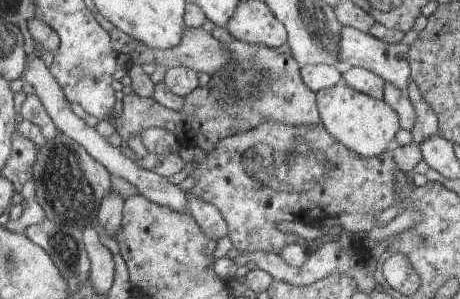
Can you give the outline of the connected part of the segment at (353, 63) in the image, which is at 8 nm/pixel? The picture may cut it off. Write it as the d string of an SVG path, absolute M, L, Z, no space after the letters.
M344 26L341 35L341 60L342 65L347 67L363 67L371 72L378 74L384 78L386 82L393 83L402 91L407 90L410 85L411 66L407 60L409 54L409 45L397 43L394 45L387 44L385 41L379 40L371 33L363 32L352 26Z

